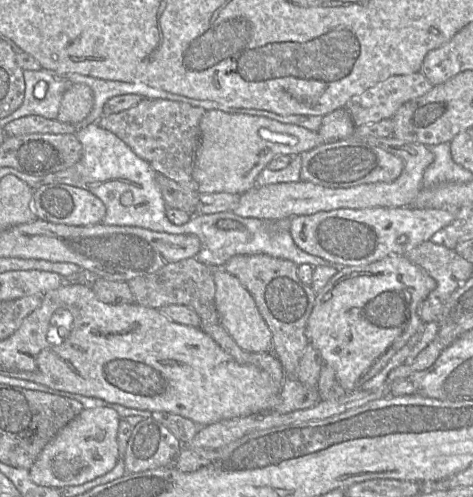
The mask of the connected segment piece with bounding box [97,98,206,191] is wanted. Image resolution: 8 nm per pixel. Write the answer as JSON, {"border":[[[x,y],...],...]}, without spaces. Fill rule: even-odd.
{"border":[[[144,98],[129,109],[101,116],[97,124],[124,141],[138,157],[147,161],[159,174],[186,188],[198,191],[192,170],[200,142],[200,120],[205,112],[202,107],[188,103]]]}

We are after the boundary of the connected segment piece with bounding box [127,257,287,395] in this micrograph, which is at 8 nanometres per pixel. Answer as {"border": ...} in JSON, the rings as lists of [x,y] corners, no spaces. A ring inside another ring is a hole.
{"border":[[[197,257],[187,258],[170,263],[152,274],[127,281],[135,298],[135,303],[142,306],[161,309],[170,304],[184,305],[192,308],[201,319],[201,328],[212,337],[218,345],[236,362],[242,365],[254,365],[269,376],[270,389],[273,394],[280,395],[286,380],[286,372],[282,363],[273,352],[248,352],[238,346],[235,340],[223,327],[216,308],[216,284],[214,272]]]}

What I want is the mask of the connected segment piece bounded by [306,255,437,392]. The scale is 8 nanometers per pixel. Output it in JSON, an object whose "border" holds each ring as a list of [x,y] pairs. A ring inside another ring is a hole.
{"border":[[[390,255],[367,265],[345,266],[316,294],[306,335],[309,342],[321,353],[324,364],[334,369],[341,386],[347,392],[358,390],[362,384],[362,375],[394,342],[397,352],[424,328],[425,323],[418,315],[418,306],[436,286],[435,279],[403,255]]]}

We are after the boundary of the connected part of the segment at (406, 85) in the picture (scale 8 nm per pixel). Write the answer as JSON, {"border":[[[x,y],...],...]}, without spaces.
{"border":[[[419,71],[394,75],[353,96],[345,108],[356,127],[392,119],[403,104],[423,96],[433,87],[434,85]]]}

